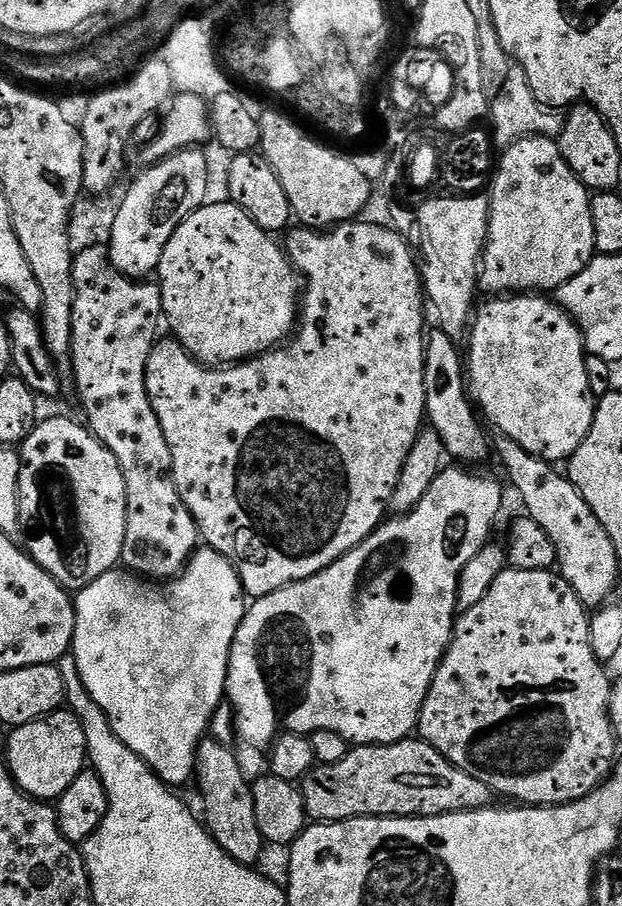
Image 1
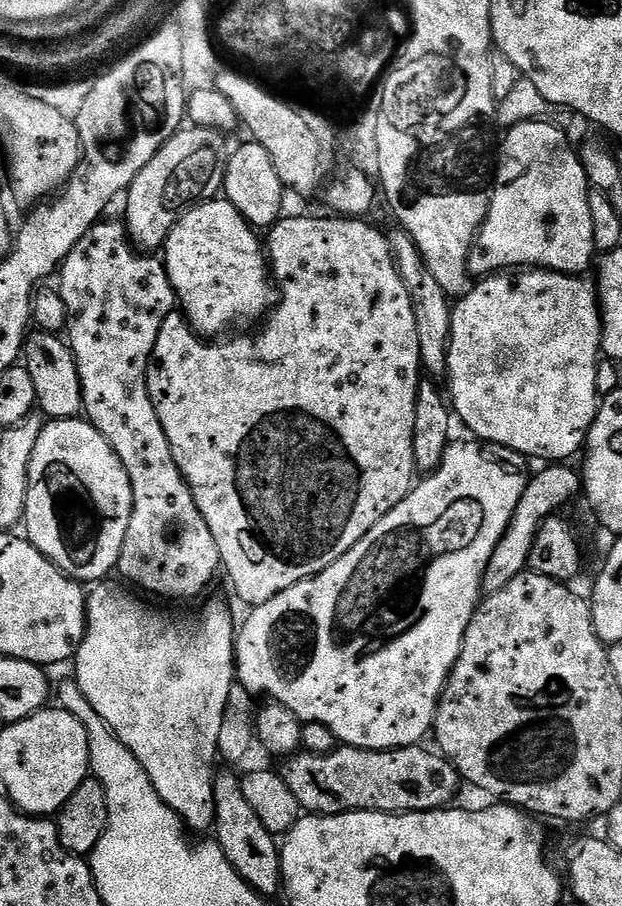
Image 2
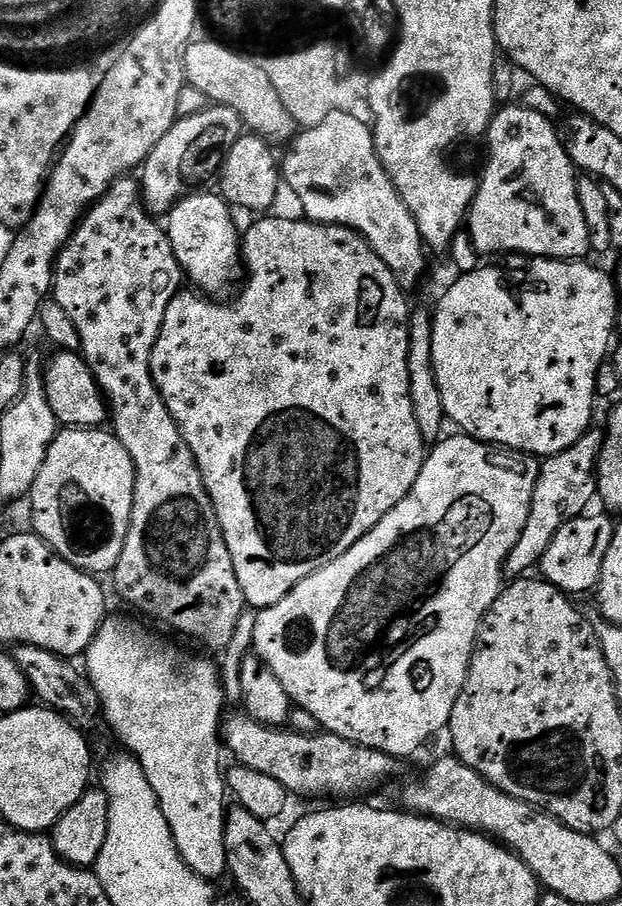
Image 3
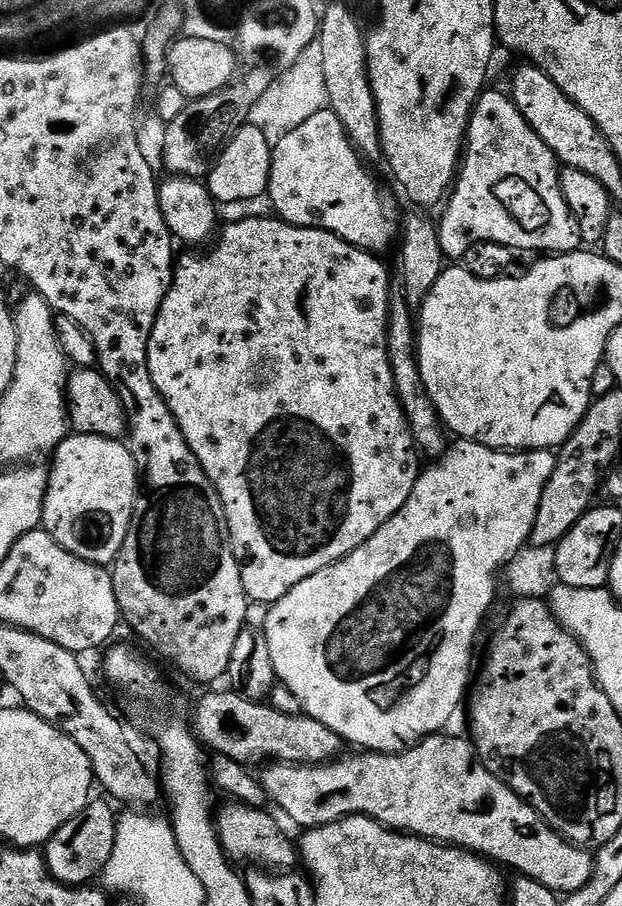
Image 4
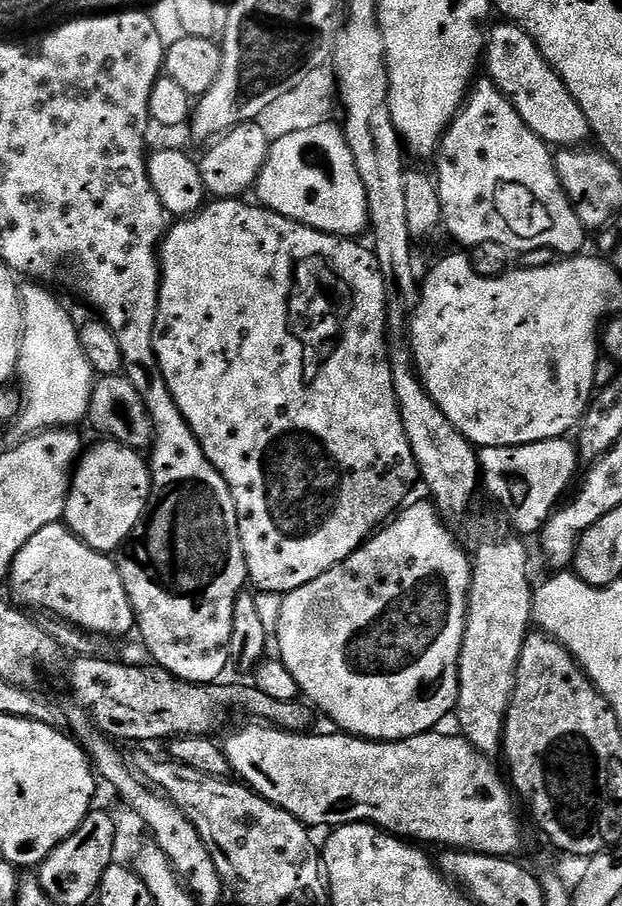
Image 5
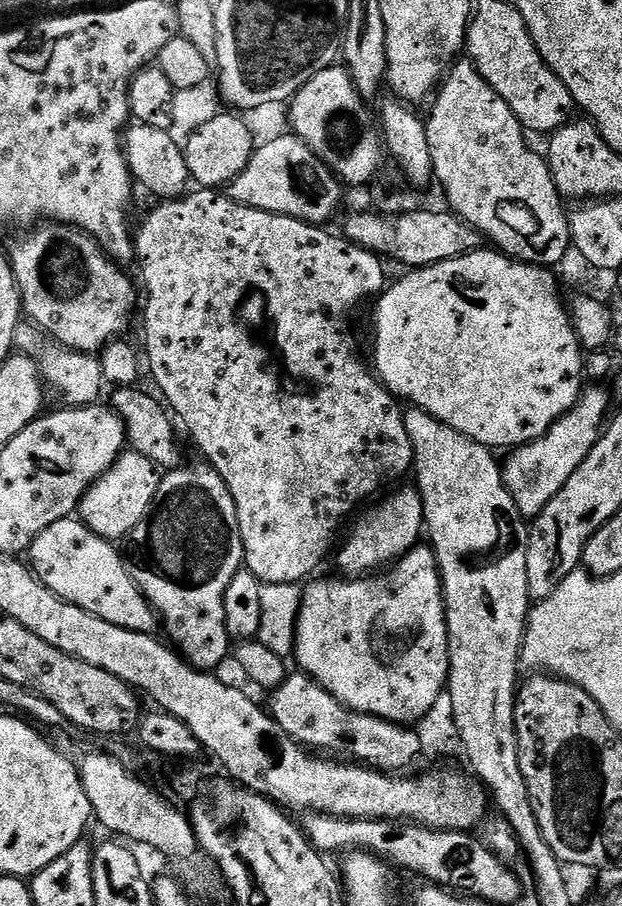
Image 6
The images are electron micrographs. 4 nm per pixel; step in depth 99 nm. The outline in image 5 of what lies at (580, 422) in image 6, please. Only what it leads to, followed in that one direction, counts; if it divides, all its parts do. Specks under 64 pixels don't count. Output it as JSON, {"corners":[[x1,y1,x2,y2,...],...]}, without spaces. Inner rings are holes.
{"corners":[[562,436,543,440,542,442,530,442,522,446,481,448,478,457,483,491,488,491,492,495,493,502,500,504,501,510,499,509,499,511,502,513,503,519,524,538,528,538,531,532,532,535,539,533,540,529,543,528,549,516,557,507,558,501,565,495,563,492,567,488,572,475,576,472,576,464,578,465,578,453,575,443,571,439]]}

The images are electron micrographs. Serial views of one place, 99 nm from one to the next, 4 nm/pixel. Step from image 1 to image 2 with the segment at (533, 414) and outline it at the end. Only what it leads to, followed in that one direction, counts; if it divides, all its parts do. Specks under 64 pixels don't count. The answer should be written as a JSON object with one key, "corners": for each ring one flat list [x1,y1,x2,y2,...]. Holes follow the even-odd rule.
{"corners":[[520,270,515,274,493,274,477,279,465,291,462,298,455,301,452,310,452,329,448,343,448,375,446,392,450,397,455,415,469,428,475,439,489,444,501,444,510,450,519,452,525,458,540,462,564,462,581,451,588,439,588,431,596,420,598,397,596,394,596,366,602,356,600,347,600,301,591,279,583,275,568,276,565,272,547,270]]}

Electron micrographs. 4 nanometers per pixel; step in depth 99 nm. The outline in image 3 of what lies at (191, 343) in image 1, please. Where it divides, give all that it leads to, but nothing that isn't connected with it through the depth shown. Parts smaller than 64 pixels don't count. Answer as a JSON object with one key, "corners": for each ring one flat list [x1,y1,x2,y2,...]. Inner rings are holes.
{"corners":[[189,194,177,202,167,213,166,231,181,273,187,279,189,276,201,293,213,294,222,291,231,282,236,264,238,268,241,263,242,236,239,231,236,233,236,224,232,221,233,209,223,195,204,195,208,194]]}

